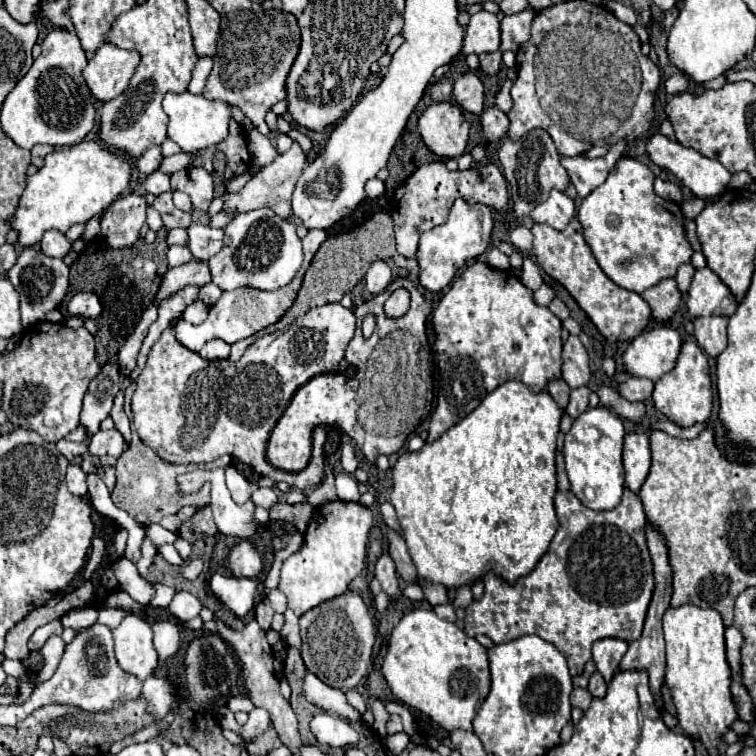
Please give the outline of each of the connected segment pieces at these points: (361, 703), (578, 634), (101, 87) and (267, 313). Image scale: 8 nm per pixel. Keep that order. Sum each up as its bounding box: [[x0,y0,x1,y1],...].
[[345,690,367,714],[465,488,653,676],[83,44,141,102],[175,230,325,352]]

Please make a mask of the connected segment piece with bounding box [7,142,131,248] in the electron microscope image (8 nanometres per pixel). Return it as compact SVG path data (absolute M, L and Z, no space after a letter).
M81 142L69 148L57 148L55 152L51 152L45 158L43 168L39 168L33 176L27 178L25 190L19 198L19 206L15 210L15 214L7 220L9 228L13 228L19 236L19 244L21 246L35 246L41 242L41 236L47 230L59 230L59 232L67 232L73 224L85 224L89 218L93 216L101 216L119 194L123 194L127 190L131 178L131 164L119 156L113 154L109 150L103 150L103 146L99 142Z

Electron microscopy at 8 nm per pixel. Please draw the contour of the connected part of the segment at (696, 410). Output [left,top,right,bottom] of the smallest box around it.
[651,340,713,428]

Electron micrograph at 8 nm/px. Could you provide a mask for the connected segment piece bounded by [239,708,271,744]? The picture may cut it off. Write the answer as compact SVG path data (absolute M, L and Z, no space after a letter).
M255 708L255 710L251 710L251 712L249 712L249 720L241 726L239 736L241 736L241 740L243 740L245 744L249 744L249 742L251 742L251 740L255 740L261 732L265 732L269 724L271 724L269 714L267 714L265 710Z

